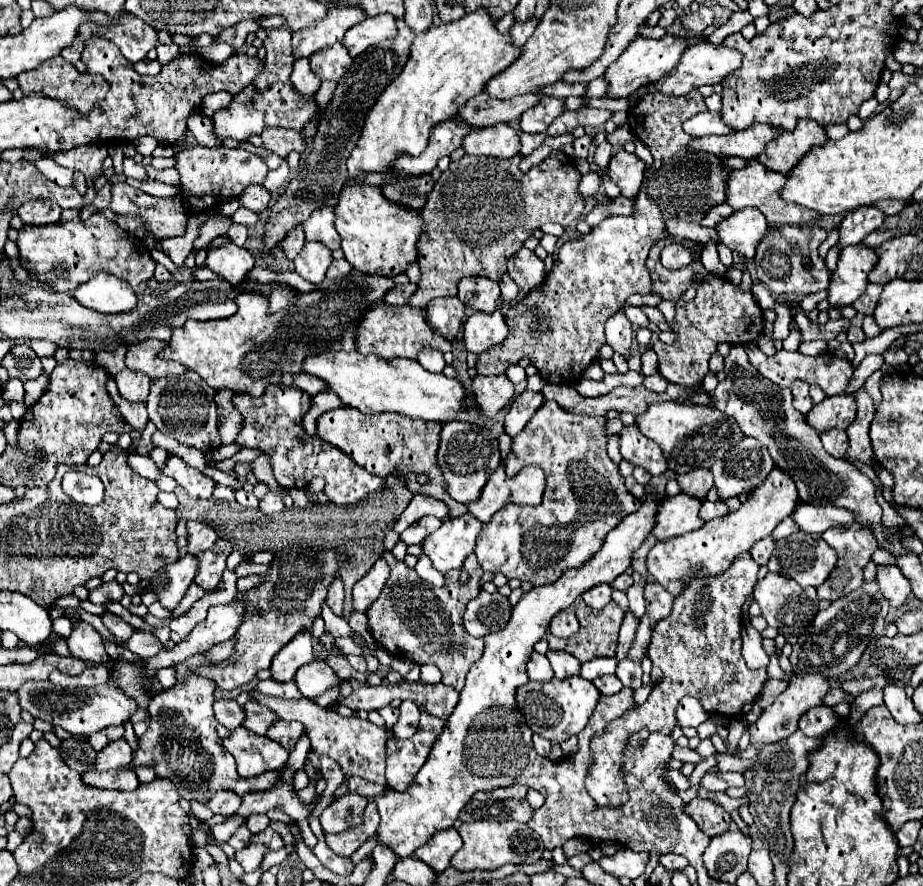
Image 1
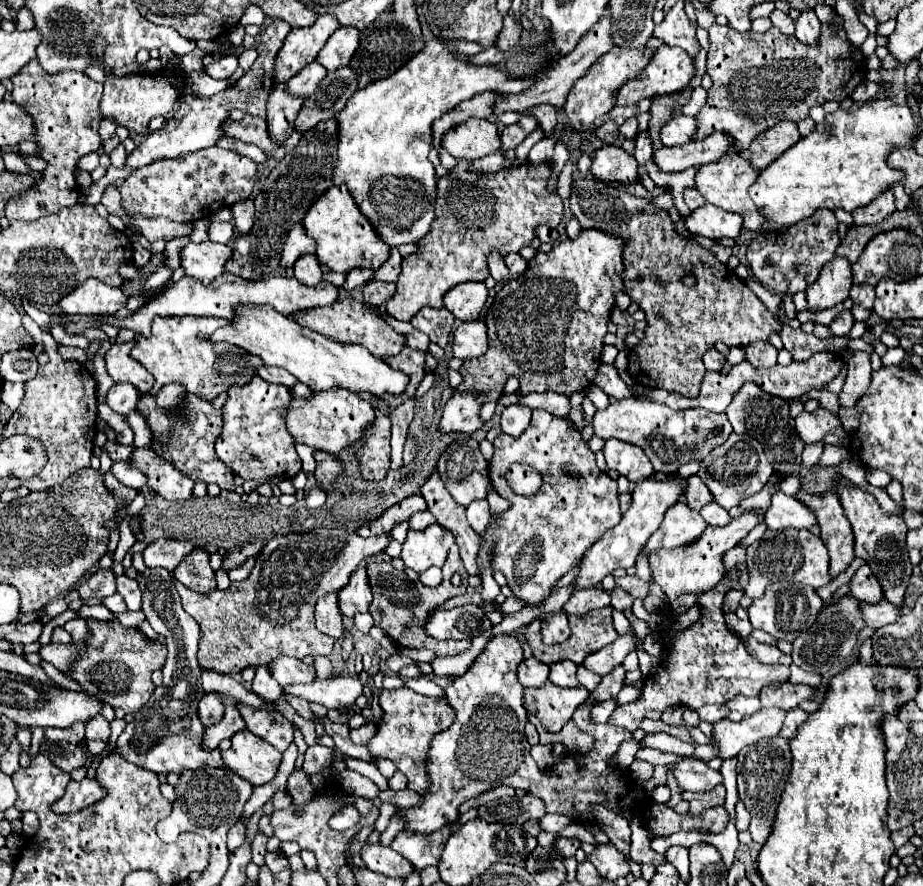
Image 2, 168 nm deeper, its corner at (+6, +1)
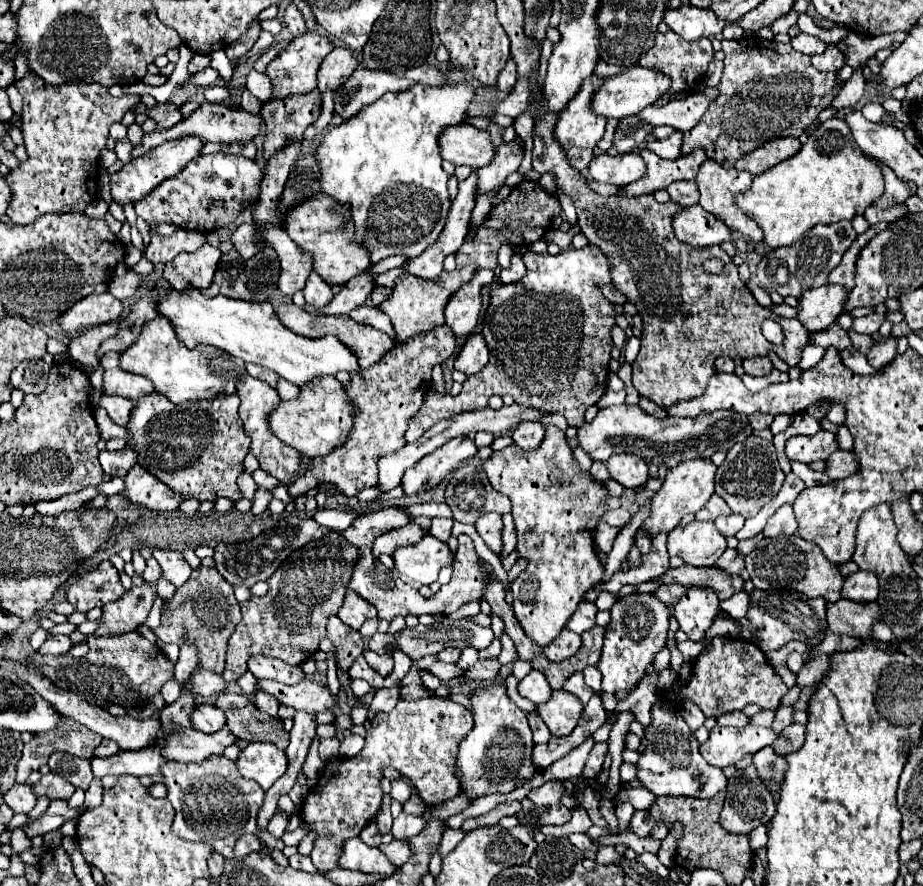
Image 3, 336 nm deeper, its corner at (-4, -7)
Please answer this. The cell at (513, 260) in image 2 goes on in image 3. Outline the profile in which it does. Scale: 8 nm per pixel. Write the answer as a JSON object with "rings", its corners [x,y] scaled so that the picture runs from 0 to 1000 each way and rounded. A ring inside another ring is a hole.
{"rings":[[[556,287],[556,291],[554,291],[554,300],[551,302],[545,302],[543,305],[543,321],[554,321],[554,318],[560,318],[562,314],[567,314],[567,309],[569,309],[571,305],[569,305],[569,300],[567,300],[567,296],[564,296],[564,289],[560,289],[560,287]]]}

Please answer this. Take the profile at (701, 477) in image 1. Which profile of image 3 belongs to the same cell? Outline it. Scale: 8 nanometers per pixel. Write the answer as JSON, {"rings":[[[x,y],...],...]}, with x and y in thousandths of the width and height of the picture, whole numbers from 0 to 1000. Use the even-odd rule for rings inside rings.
{"rings":[[[772,558],[770,564],[753,580],[753,587],[775,587],[777,582],[790,582],[792,573],[777,560]]]}

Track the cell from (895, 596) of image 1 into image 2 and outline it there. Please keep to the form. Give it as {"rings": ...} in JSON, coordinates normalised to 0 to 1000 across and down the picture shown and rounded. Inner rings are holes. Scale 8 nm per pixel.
{"rings":[[[937,637],[933,639],[926,650],[922,652],[922,670],[933,677],[933,679],[939,679],[939,682],[946,682],[946,679],[954,679],[959,673],[957,673],[957,664],[952,659],[952,655],[946,650],[944,641]]]}

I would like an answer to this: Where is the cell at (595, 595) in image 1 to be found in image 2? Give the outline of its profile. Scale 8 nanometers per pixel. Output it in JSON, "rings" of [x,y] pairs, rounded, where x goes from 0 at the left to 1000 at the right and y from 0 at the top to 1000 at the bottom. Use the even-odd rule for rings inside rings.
{"rings":[[[653,664],[623,666],[616,679],[610,684],[614,693],[636,693],[642,686],[655,686],[662,682],[662,673]]]}

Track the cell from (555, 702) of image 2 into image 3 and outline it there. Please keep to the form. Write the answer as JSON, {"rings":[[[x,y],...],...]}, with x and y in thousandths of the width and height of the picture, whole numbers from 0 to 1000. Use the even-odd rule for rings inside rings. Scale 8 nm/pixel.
{"rings":[[[601,779],[597,783],[597,790],[588,797],[582,797],[582,804],[588,815],[593,817],[597,831],[614,831],[625,819],[632,795],[621,783],[614,783],[612,779]]]}

